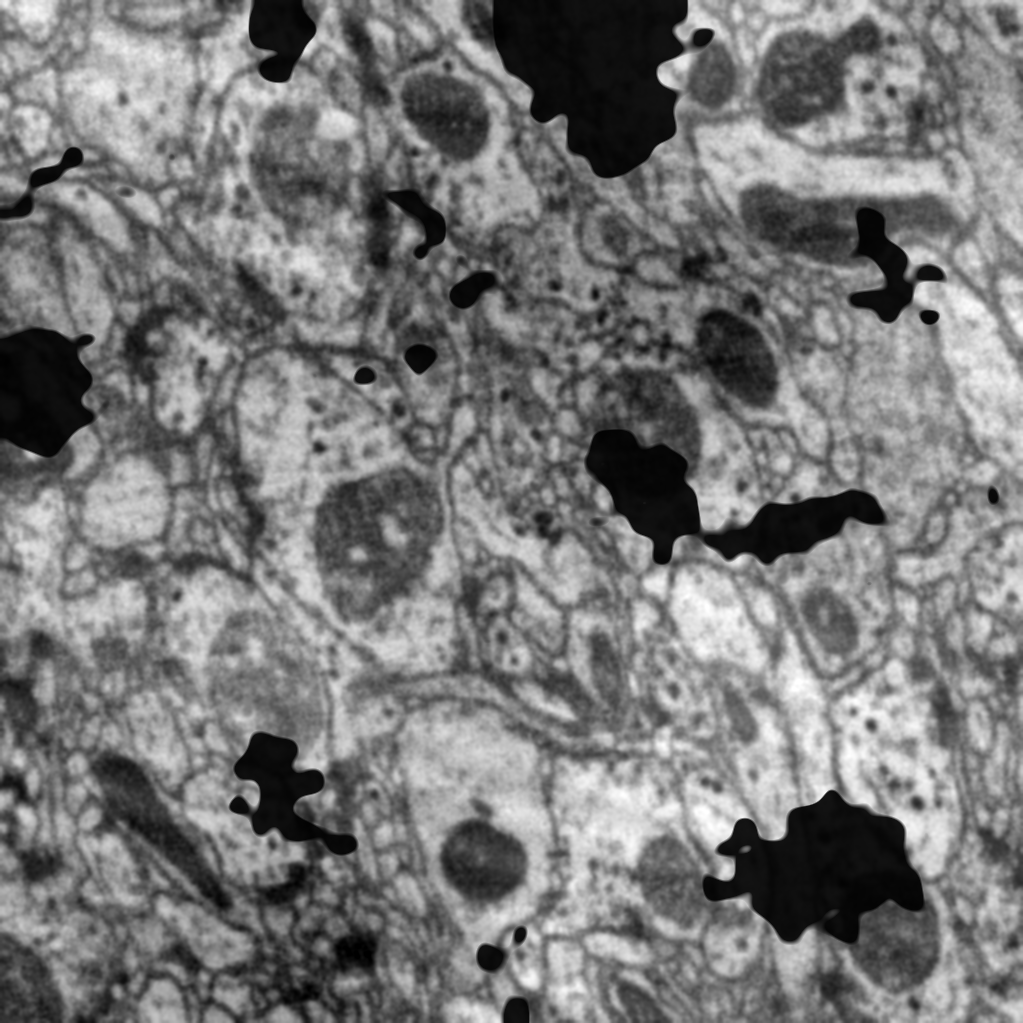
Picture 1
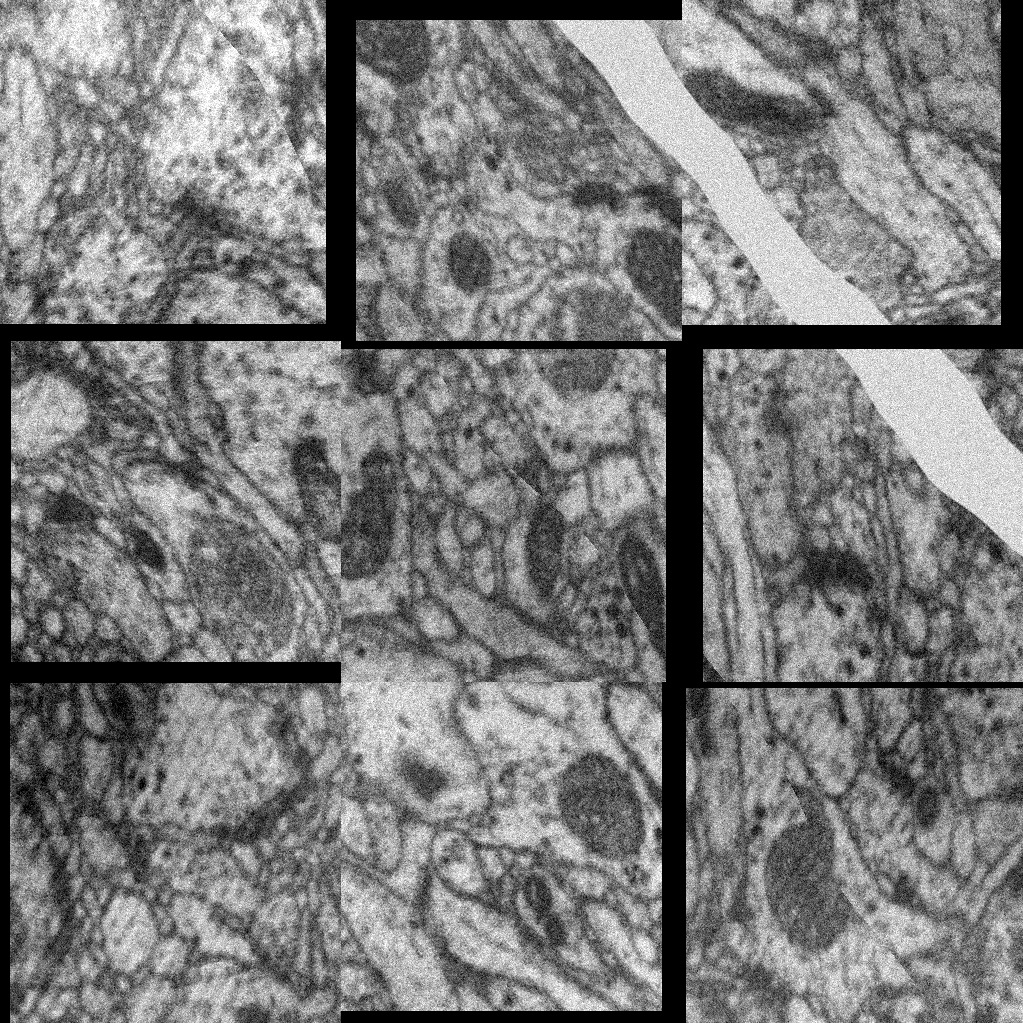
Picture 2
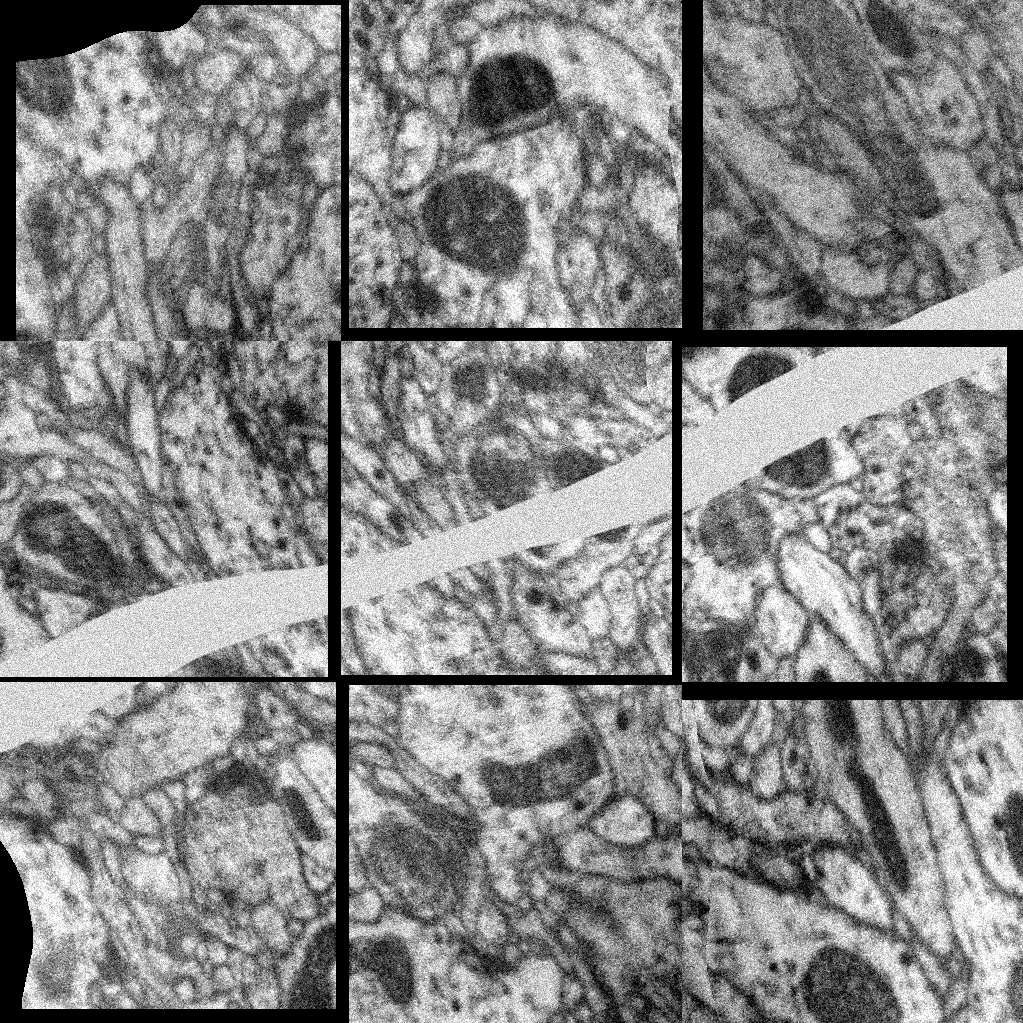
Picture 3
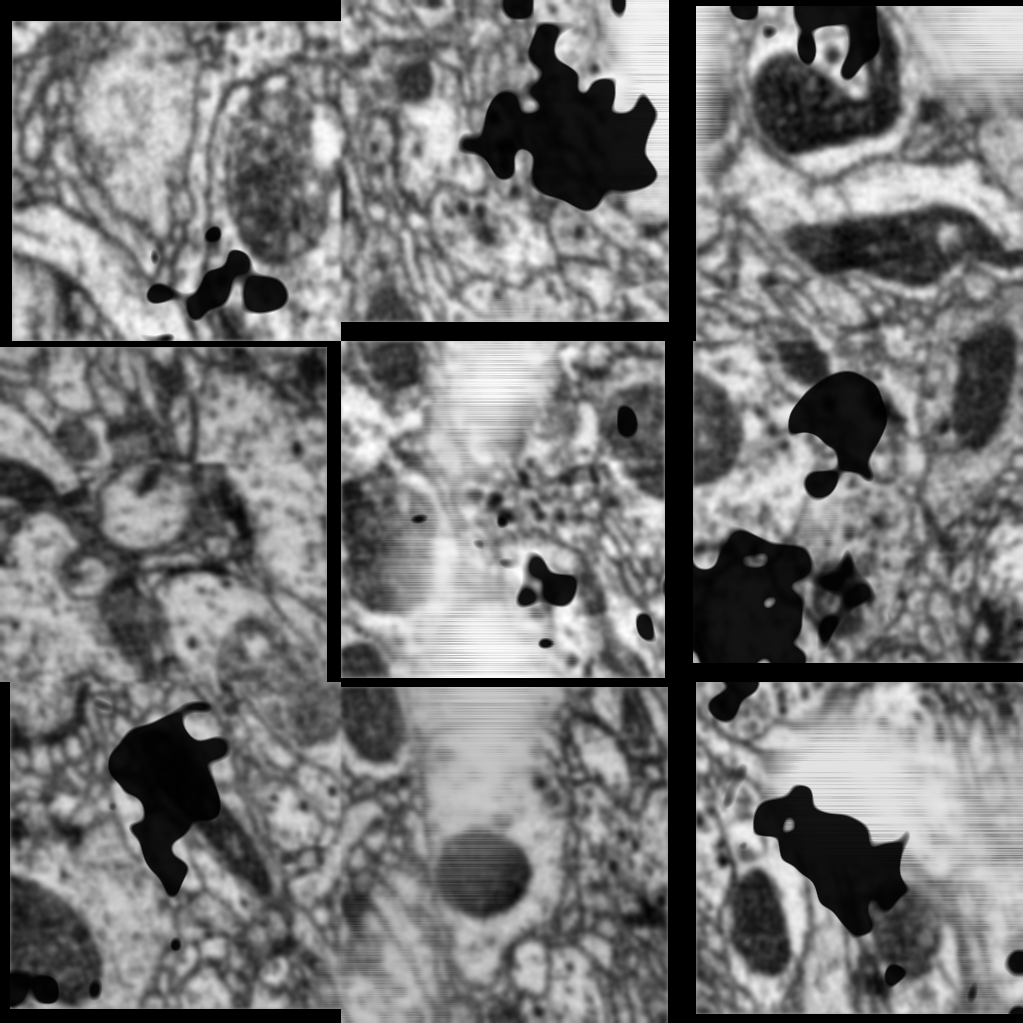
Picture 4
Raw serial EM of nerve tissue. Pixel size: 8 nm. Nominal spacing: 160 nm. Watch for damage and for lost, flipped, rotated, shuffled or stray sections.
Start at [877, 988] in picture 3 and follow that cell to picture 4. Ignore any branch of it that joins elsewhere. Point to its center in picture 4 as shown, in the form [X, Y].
[648, 867]

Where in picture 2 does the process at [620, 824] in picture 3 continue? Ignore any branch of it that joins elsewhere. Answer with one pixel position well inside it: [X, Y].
[438, 625]

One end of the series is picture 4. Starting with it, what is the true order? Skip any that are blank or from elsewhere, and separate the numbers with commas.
4, 1, 2, 3

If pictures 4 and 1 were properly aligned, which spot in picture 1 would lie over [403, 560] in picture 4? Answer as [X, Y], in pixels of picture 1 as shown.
[406, 563]

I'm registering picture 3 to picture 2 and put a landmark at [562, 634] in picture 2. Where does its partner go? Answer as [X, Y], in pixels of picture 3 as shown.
[765, 793]

